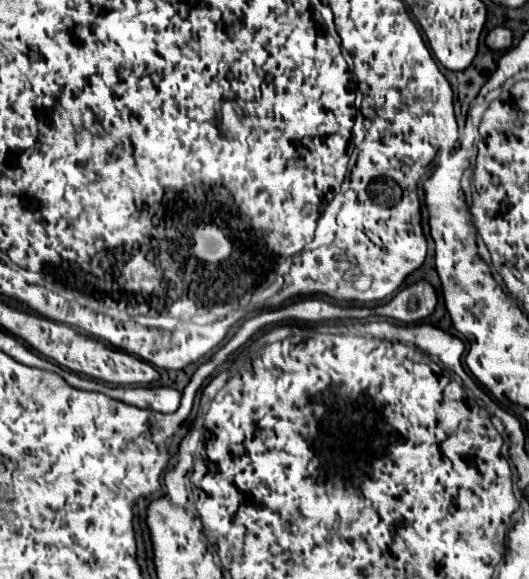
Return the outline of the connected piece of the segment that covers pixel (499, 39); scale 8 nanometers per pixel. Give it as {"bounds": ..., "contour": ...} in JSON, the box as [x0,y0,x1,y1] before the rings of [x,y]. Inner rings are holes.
{"bounds":[485,27,513,51],"contour":[[[495,27],[493,31],[489,31],[489,35],[485,39],[487,47],[495,49],[495,51],[511,47],[511,41],[513,41],[513,31],[507,27]]]}

